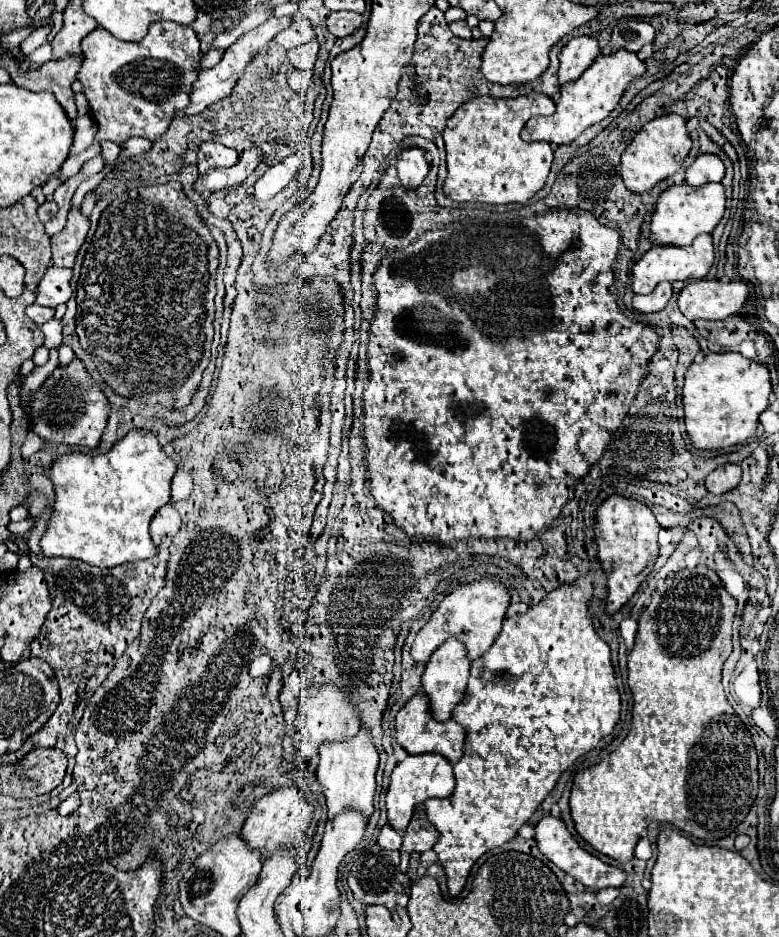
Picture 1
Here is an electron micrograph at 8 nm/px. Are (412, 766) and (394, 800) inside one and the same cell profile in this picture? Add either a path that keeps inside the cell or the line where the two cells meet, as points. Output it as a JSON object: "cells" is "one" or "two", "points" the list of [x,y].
{"cells":"one","points":[[397,778]]}

